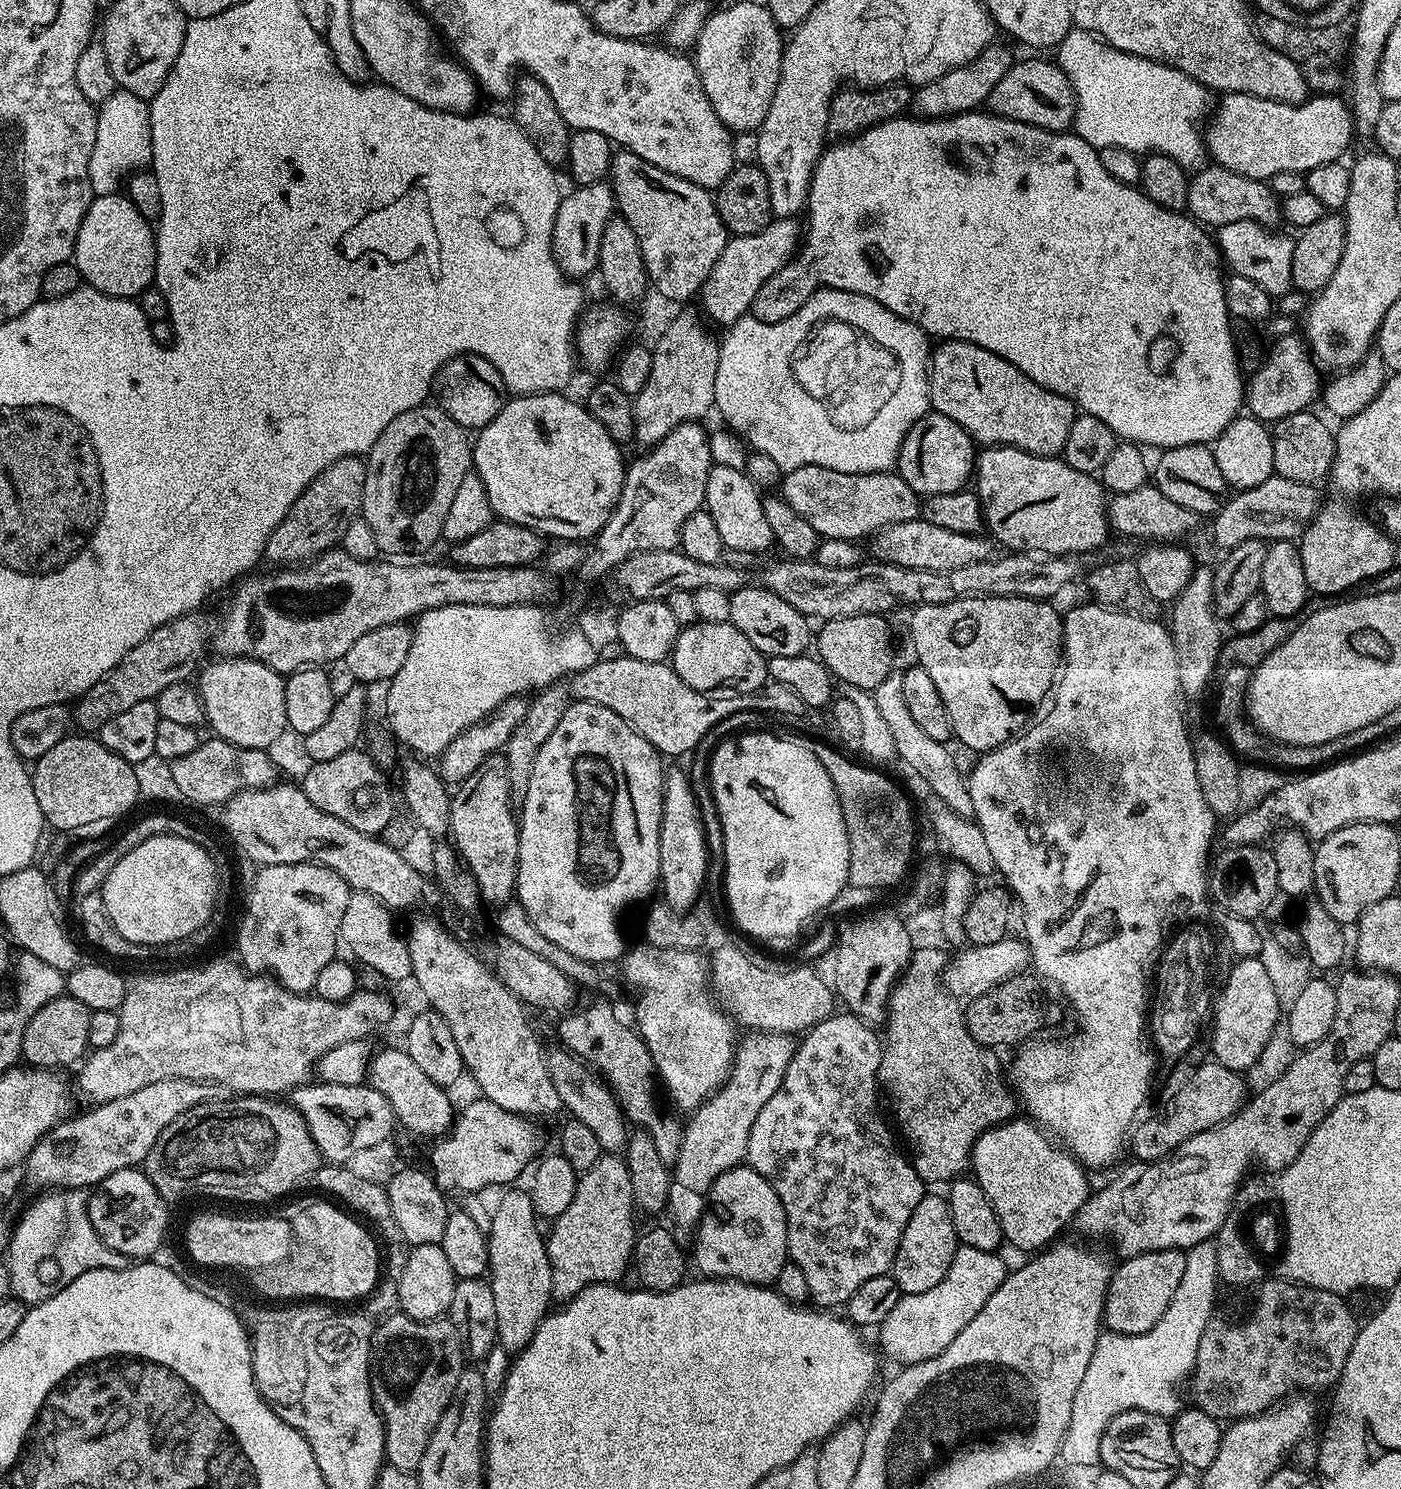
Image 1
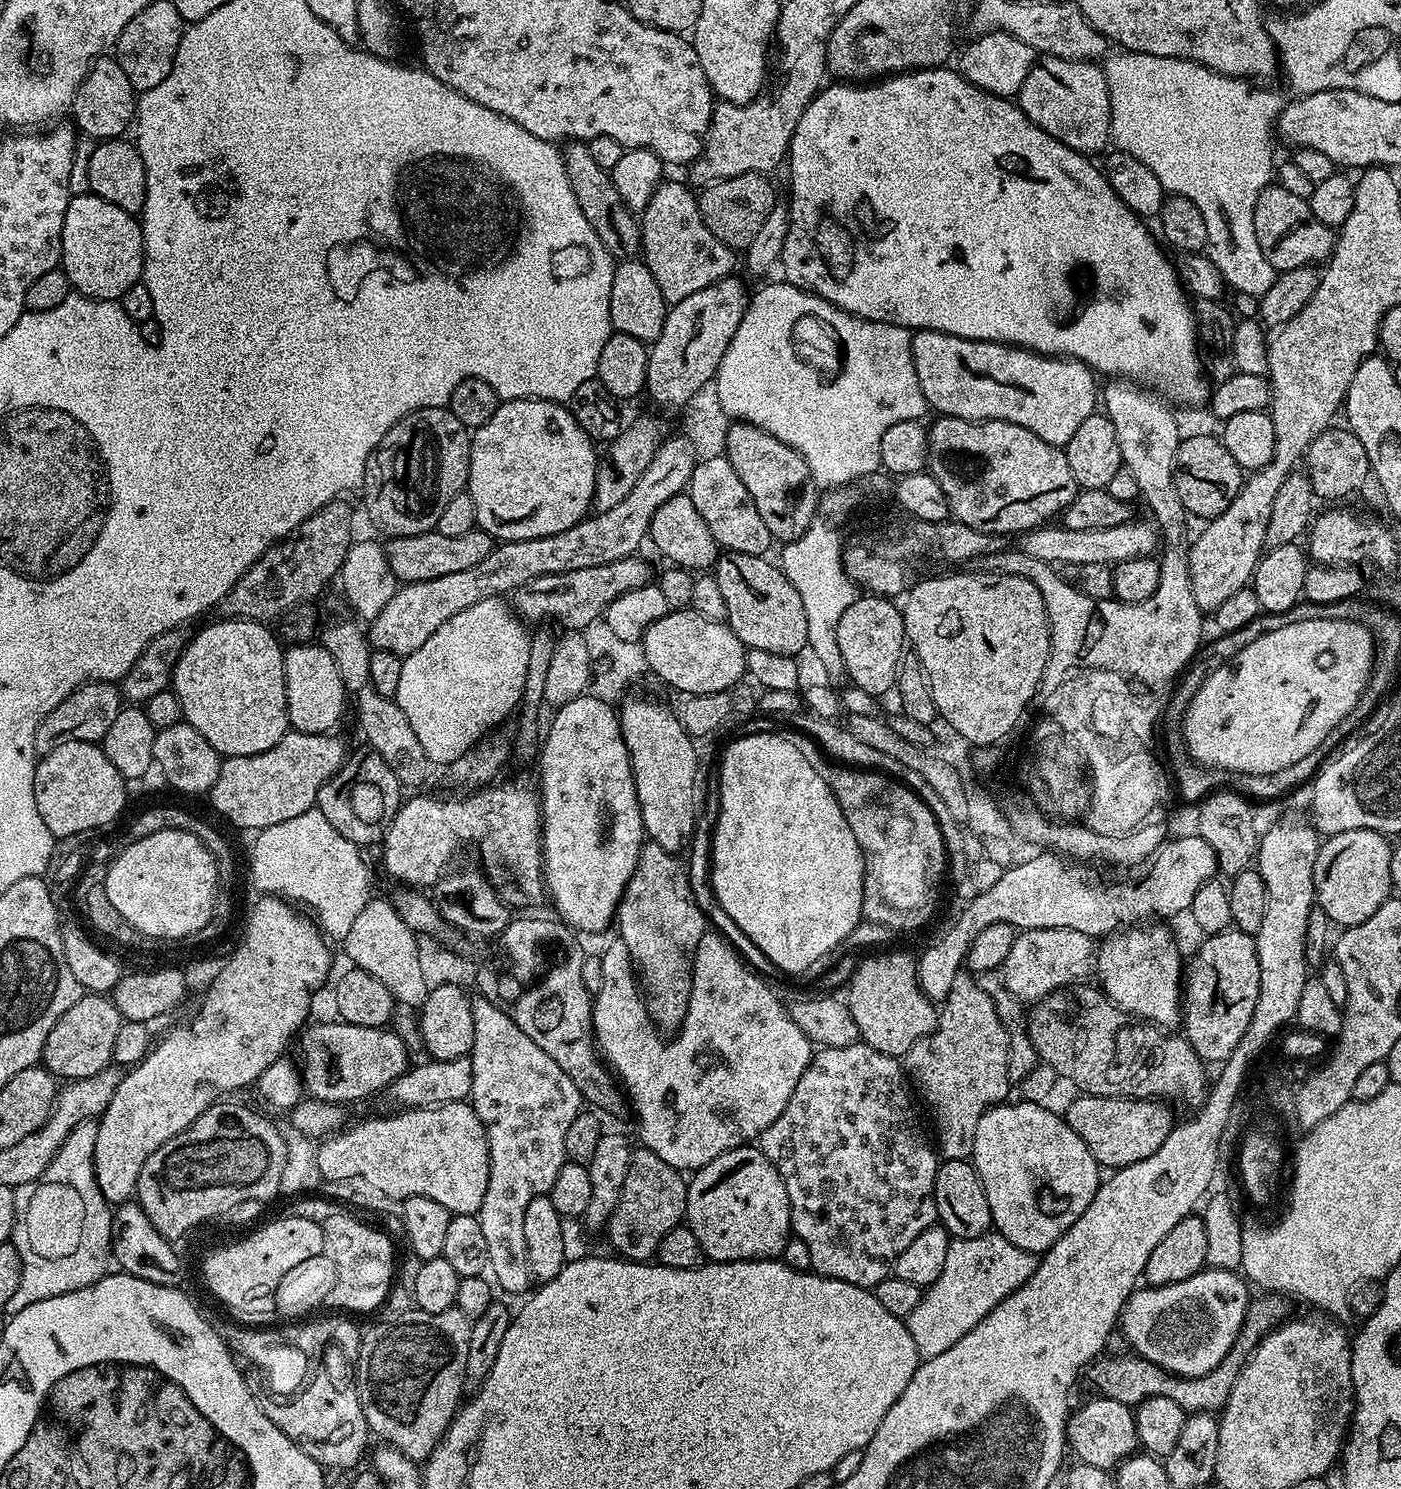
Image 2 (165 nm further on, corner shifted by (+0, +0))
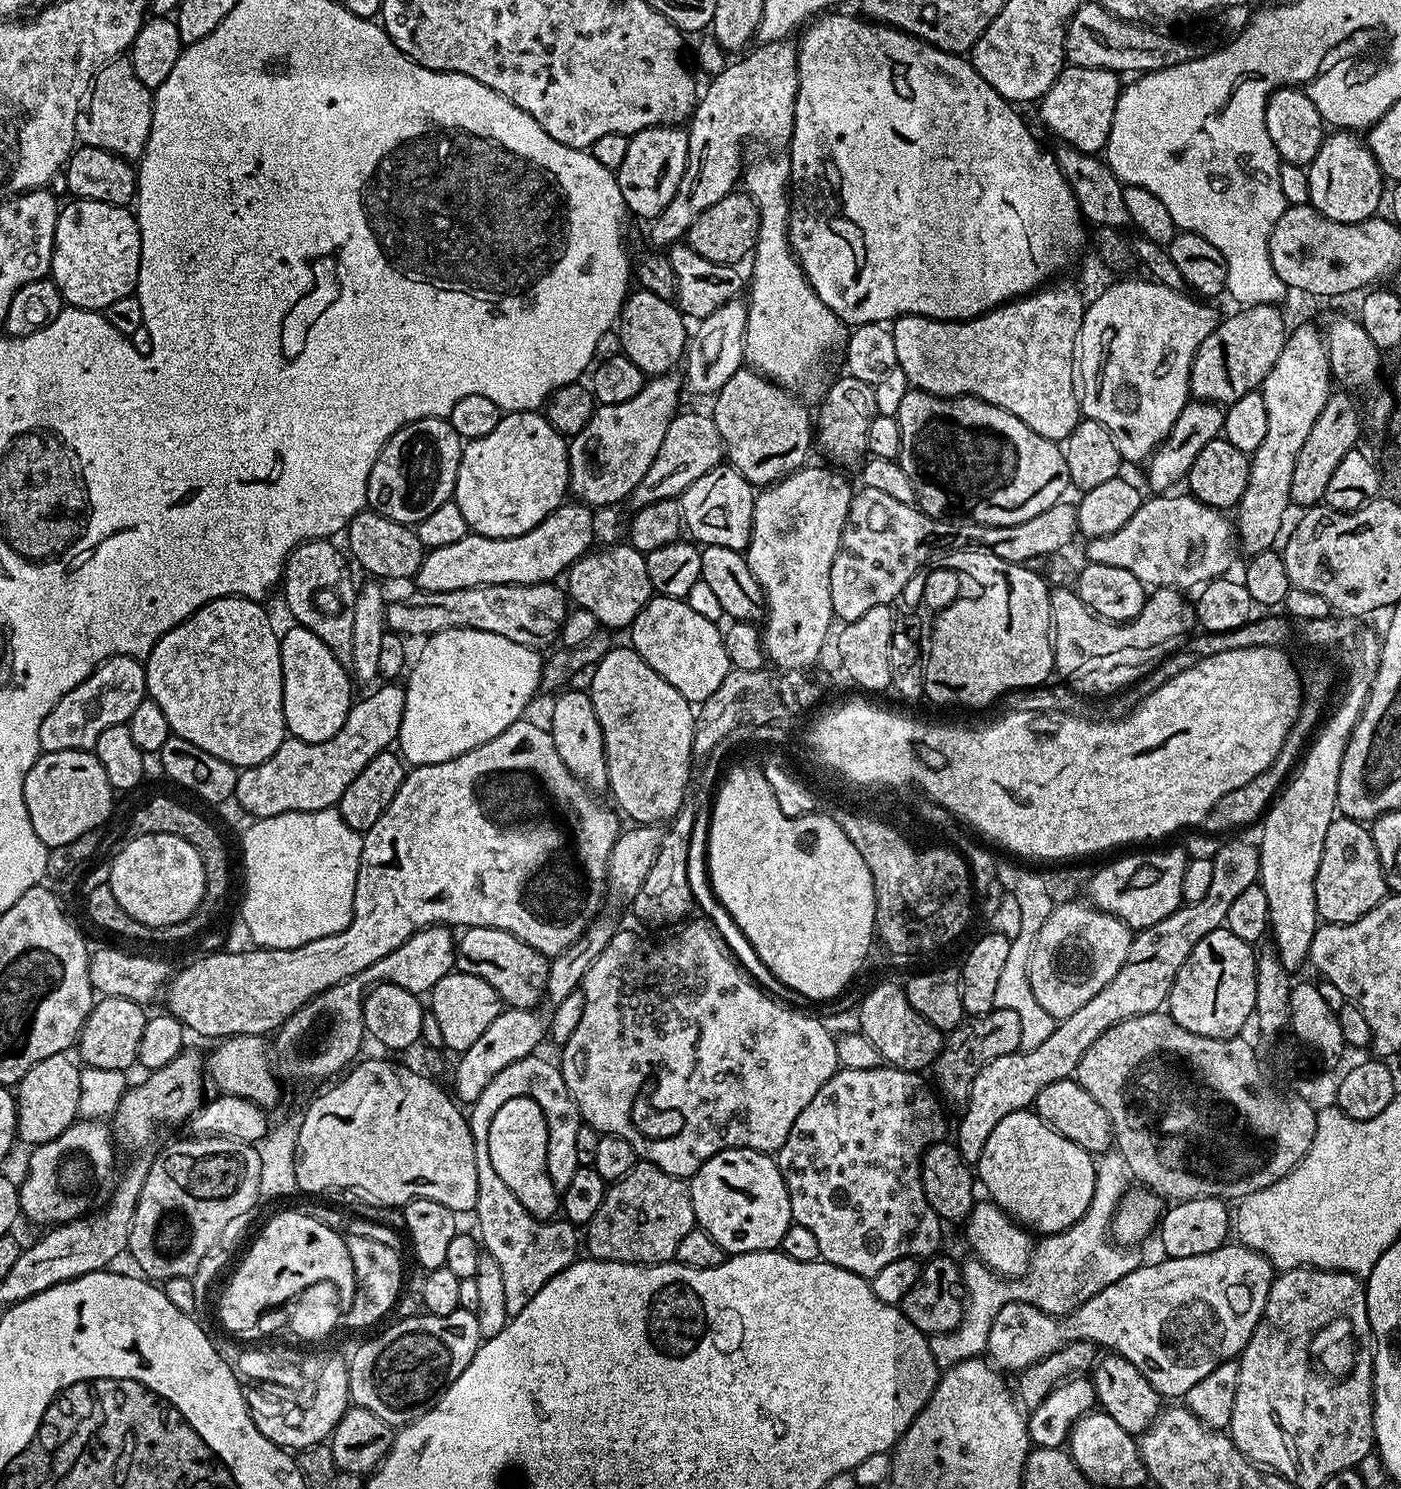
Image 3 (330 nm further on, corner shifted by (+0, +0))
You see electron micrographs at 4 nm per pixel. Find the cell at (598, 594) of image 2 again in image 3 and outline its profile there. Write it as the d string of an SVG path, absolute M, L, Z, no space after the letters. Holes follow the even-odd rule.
M559 583L546 584L479 584L466 590L445 592L421 592L410 598L387 605L385 620L387 631L398 632L405 638L427 638L435 632L451 628L486 630L490 634L502 634L510 642L518 642L527 648L539 649L543 640L555 637L564 626L570 611L570 600Z

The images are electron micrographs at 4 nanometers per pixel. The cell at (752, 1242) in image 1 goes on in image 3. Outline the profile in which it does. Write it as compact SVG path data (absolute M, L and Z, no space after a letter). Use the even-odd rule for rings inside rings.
M753 1148L722 1150L690 1177L688 1189L697 1225L728 1254L779 1249L786 1230L794 1222L786 1182L767 1152Z

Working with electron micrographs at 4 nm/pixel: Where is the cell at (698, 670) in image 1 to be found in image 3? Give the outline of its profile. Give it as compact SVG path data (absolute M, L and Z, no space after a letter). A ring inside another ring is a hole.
M653 595L652 599L646 602L642 611L632 619L631 632L631 647L635 648L641 658L663 680L670 682L670 686L674 686L674 690L678 690L678 694L682 694L682 698L686 698L688 703L693 706L699 706L704 703L706 698L710 698L710 694L714 694L714 690L718 690L718 686L722 686L722 678L726 678L726 674L733 669L730 658L726 654L721 625L710 618L702 618L702 614L690 610L687 599L679 600L669 596Z

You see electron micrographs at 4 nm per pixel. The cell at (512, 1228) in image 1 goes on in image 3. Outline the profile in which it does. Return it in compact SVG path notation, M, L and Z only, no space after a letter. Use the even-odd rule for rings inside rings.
M510 1098L494 1115L488 1142L489 1164L494 1166L498 1178L540 1220L555 1217L562 1208L561 1193L557 1192L547 1169L547 1134L546 1114L542 1114L542 1106L534 1098Z

